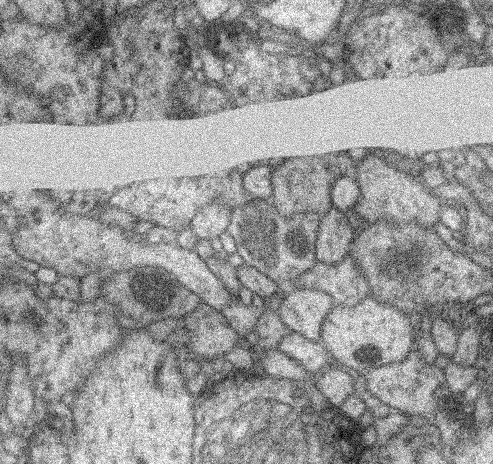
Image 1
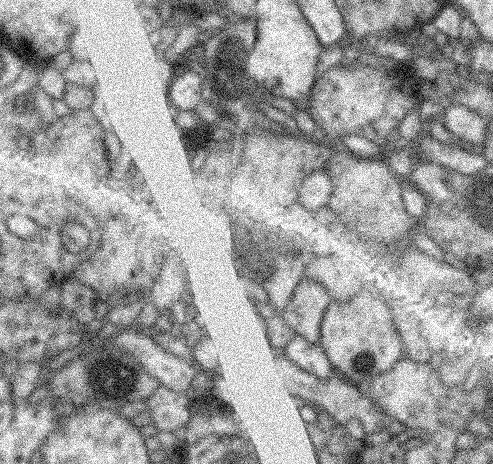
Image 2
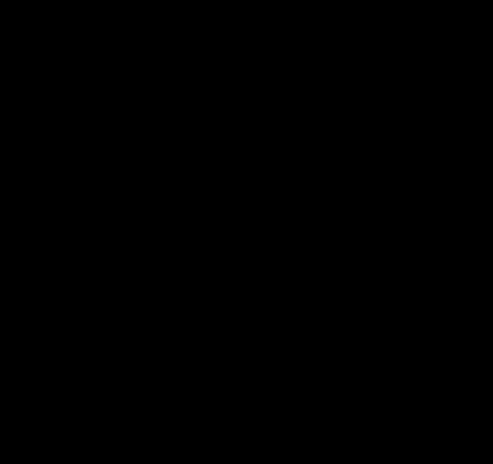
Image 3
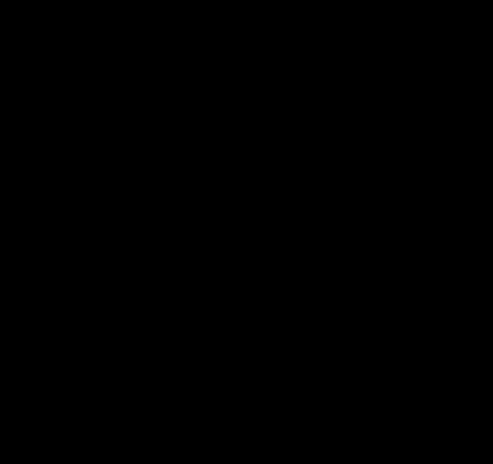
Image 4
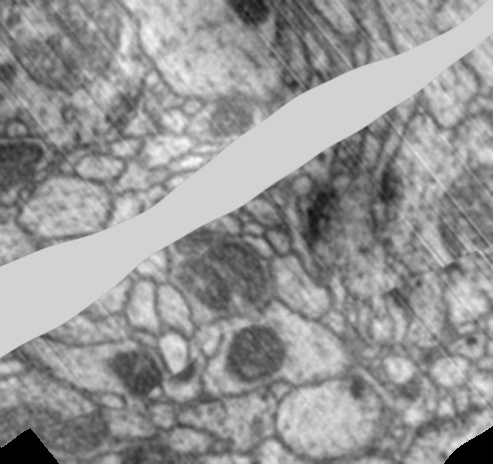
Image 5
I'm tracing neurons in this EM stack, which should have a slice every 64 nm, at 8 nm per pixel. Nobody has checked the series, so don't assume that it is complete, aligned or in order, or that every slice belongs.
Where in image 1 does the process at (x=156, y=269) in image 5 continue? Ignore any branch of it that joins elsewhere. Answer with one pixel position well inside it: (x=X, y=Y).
(x=307, y=310)

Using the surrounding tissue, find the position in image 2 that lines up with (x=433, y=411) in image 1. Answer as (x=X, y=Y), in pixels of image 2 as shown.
(x=423, y=416)

